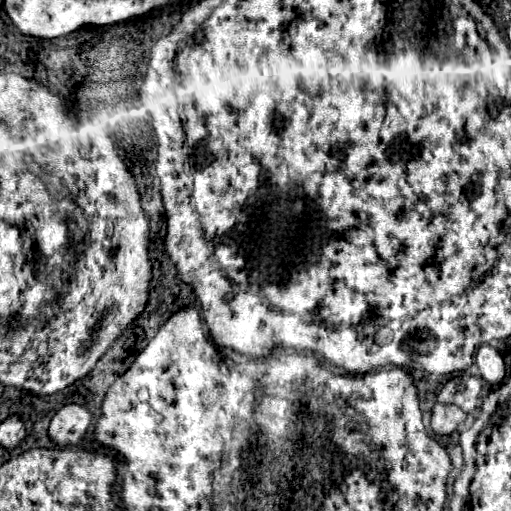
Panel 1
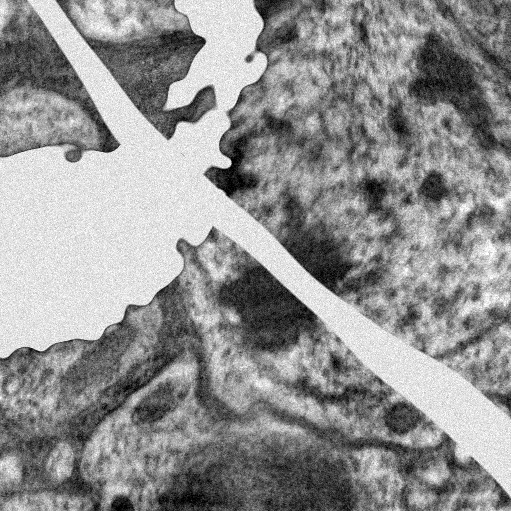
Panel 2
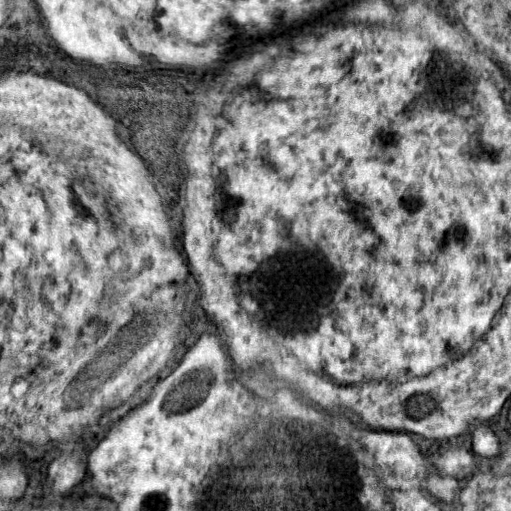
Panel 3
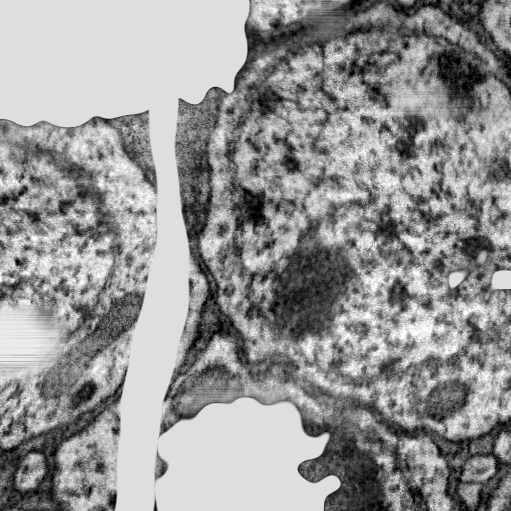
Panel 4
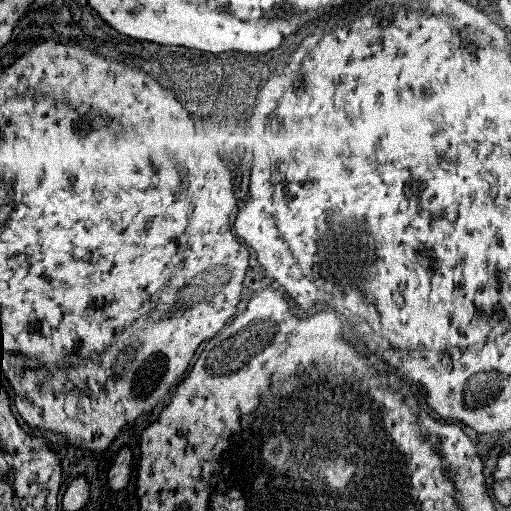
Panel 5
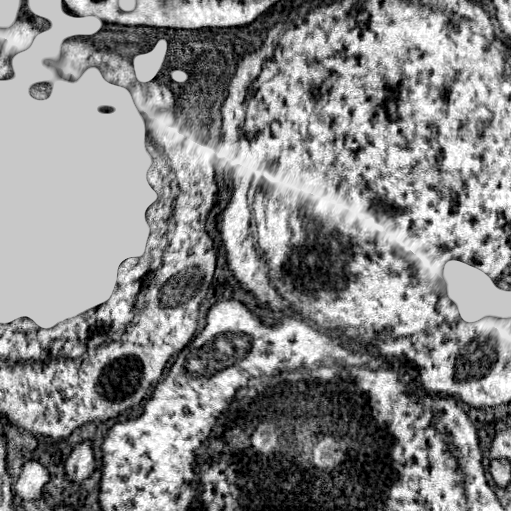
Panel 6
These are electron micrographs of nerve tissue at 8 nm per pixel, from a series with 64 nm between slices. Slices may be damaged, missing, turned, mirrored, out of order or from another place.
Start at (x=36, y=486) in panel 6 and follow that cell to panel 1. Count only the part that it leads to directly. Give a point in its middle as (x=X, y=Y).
(x=9, y=435)

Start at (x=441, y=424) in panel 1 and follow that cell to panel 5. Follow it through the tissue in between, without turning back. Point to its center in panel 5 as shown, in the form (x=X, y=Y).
(x=504, y=491)

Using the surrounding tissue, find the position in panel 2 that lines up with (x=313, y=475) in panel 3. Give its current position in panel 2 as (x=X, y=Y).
(x=302, y=490)

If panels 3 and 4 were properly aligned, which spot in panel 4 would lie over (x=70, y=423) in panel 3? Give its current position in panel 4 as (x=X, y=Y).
(x=46, y=412)

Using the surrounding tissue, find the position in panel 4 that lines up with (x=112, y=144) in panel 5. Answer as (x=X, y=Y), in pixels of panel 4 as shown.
(x=54, y=160)

